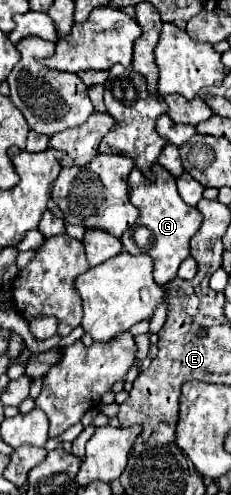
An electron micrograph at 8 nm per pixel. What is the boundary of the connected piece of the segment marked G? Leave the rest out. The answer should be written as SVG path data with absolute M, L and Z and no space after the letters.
M160 164L152 166L154 180L148 180L142 176L140 170L132 170L128 176L130 186L130 202L138 208L138 220L134 224L134 230L128 230L122 234L124 250L130 254L148 254L154 260L154 280L156 284L164 286L166 282L174 280L178 266L190 256L190 238L194 232L198 232L202 224L202 214L188 206L178 190L176 190L176 178L166 172Z

